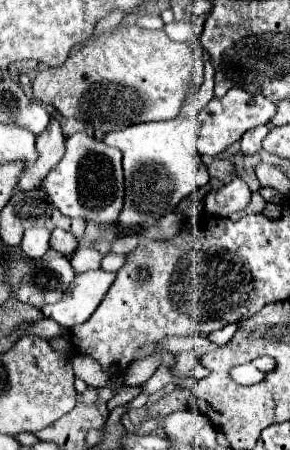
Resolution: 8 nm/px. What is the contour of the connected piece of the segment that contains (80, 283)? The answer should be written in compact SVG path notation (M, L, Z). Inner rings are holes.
M102 269L76 275L68 293L58 303L42 307L44 317L54 319L62 327L74 327L88 321L100 305L100 301L104 299L110 285L114 283L114 279L116 273Z

